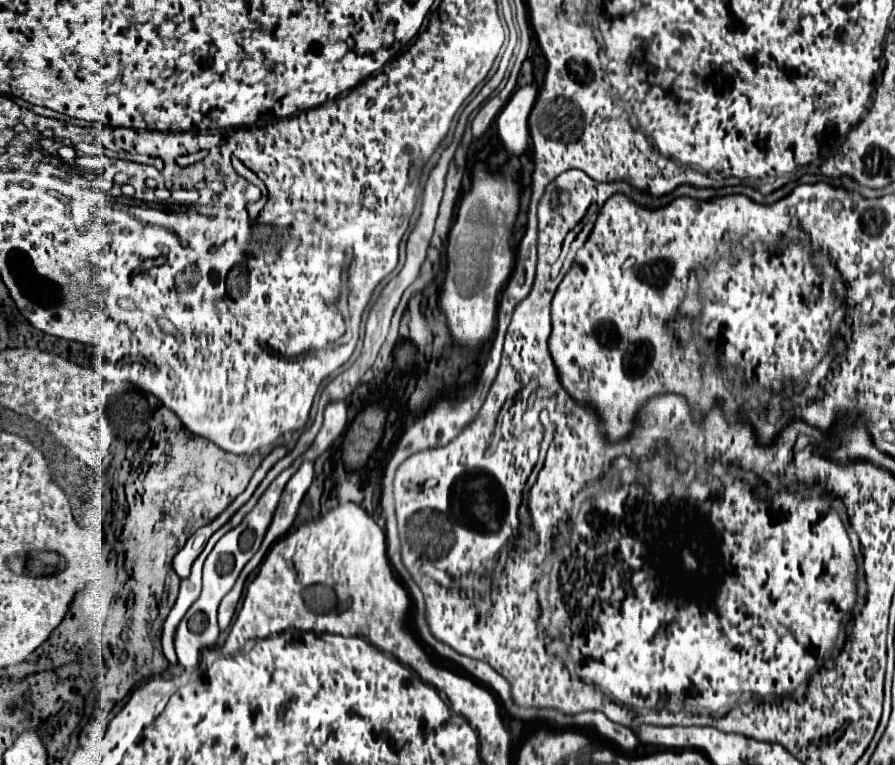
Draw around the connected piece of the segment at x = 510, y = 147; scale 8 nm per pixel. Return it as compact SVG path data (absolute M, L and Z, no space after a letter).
M537 86L519 88L497 118L497 132L509 156L521 156L529 144L527 116L537 98Z

